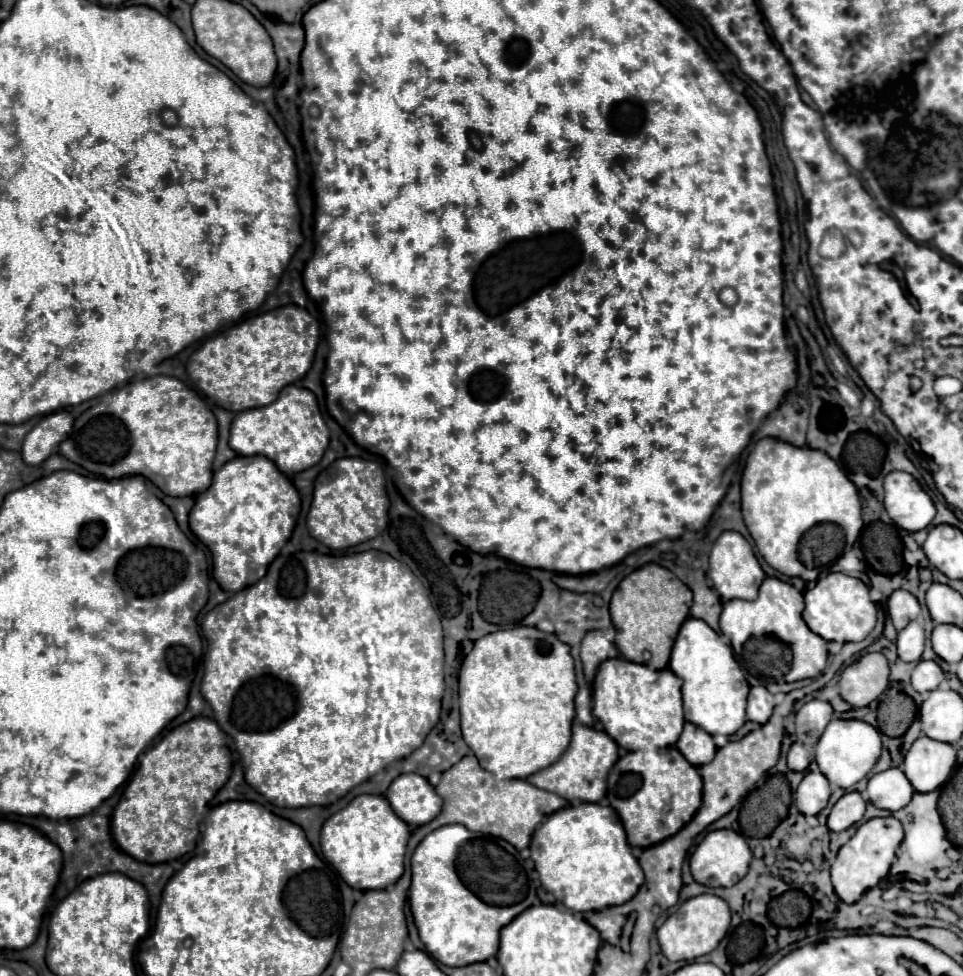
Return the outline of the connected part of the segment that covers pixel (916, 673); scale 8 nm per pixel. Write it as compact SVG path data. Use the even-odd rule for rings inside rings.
M918 661L912 671L912 687L918 693L928 693L936 689L944 679L944 671L936 661Z

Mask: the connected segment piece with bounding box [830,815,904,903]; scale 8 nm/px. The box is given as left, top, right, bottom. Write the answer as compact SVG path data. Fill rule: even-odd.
M884 817L884 819L870 819L866 823L862 823L856 831L856 835L840 847L838 857L830 869L832 873L832 885L836 889L836 895L844 901L844 903L854 903L862 897L864 891L872 889L878 885L880 879L886 877L892 861L894 861L894 853L900 845L904 837L904 829L902 823L898 819Z

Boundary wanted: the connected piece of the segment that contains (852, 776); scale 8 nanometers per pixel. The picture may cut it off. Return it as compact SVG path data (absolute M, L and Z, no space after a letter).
M832 719L828 723L826 731L822 733L820 741L814 747L816 763L818 763L820 771L828 777L830 783L834 783L834 785L838 785L842 789L850 789L854 783L864 779L864 775L878 761L880 751L882 751L880 733L872 725L866 725L864 721L854 721L854 719L852 721Z

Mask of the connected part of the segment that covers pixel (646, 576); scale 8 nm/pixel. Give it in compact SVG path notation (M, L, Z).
M646 563L622 579L610 601L610 615L616 627L616 647L628 661L664 669L670 661L670 651L678 629L690 613L692 591L668 569Z

